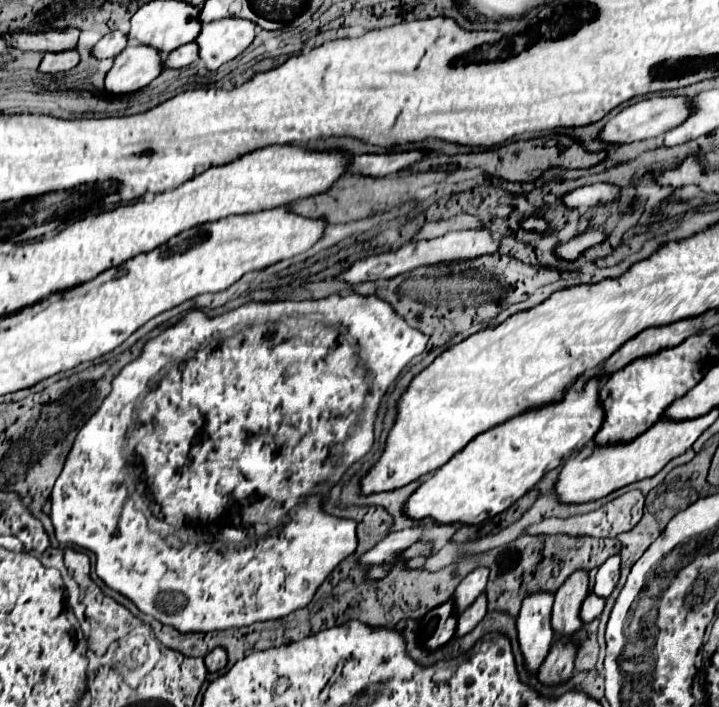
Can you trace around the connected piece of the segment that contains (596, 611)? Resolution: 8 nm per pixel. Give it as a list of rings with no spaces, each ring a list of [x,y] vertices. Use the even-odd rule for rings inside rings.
[[[589,594],[589,596],[585,598],[583,606],[581,606],[581,620],[583,620],[583,624],[587,624],[587,622],[591,622],[593,618],[597,618],[597,616],[601,614],[603,606],[605,606],[605,600],[603,600],[603,598],[597,598],[595,594]]]

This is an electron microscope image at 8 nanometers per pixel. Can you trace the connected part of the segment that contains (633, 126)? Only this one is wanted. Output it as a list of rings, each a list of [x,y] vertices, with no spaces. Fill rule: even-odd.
[[[667,96],[667,98],[647,98],[641,100],[637,104],[631,104],[627,108],[623,108],[617,116],[613,116],[599,132],[599,140],[613,144],[613,146],[621,146],[621,144],[631,144],[637,140],[647,140],[647,138],[655,138],[659,134],[665,134],[667,130],[671,130],[673,126],[679,126],[687,116],[691,114],[689,102],[681,96]]]

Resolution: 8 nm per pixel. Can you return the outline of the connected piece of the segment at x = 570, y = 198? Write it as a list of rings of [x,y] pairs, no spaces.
[[[589,184],[589,186],[581,186],[575,188],[571,192],[567,192],[561,200],[567,208],[577,208],[577,210],[587,210],[591,206],[597,204],[605,204],[617,198],[617,188],[611,184]]]

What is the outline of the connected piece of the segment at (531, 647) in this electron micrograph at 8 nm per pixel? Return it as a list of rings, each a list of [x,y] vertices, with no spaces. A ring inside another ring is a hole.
[[[541,592],[525,598],[521,612],[517,616],[517,638],[519,648],[525,660],[525,668],[529,674],[537,674],[543,658],[553,642],[551,630],[551,606],[553,594]]]

